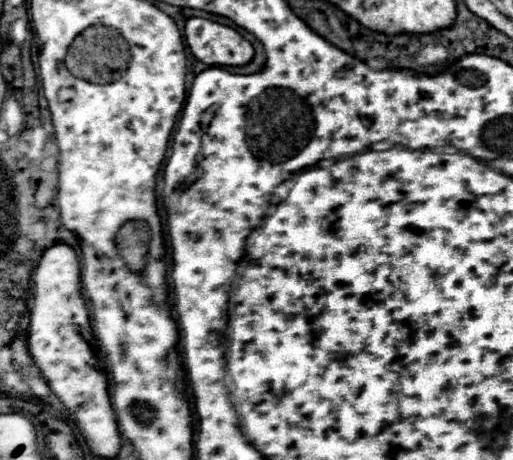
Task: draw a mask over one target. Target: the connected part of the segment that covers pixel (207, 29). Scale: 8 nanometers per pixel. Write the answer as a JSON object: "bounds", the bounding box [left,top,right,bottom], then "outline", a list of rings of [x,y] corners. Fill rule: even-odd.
{"bounds":[186,18,254,66],"outline":[[[206,18],[186,22],[186,42],[192,54],[208,66],[246,66],[254,58],[252,44],[234,28]]]}

